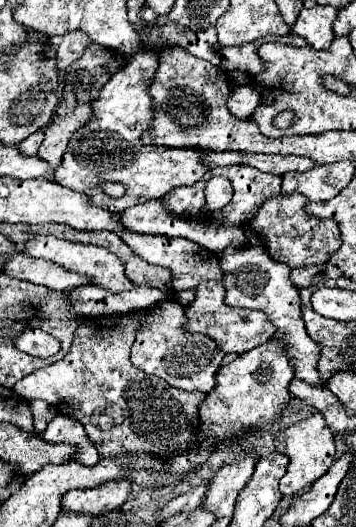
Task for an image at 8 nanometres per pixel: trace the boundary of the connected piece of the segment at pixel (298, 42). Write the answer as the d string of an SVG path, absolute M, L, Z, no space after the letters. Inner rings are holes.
M285 34L285 36L271 36L271 42L275 42L275 40L279 40L279 42L283 42L283 44L289 44L289 46L297 46L297 48L301 48L301 46L307 46L307 42L305 42L305 38L301 38L301 36L297 36L297 34Z

